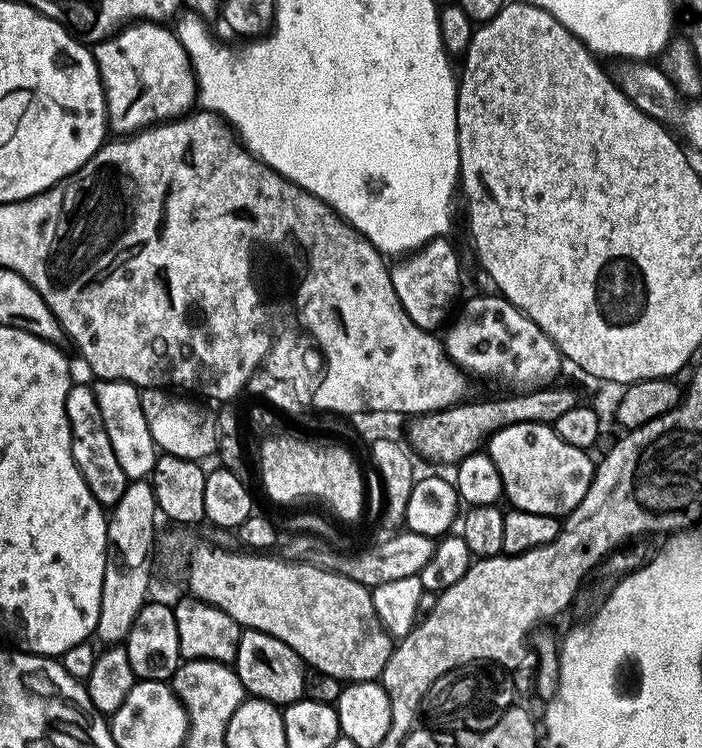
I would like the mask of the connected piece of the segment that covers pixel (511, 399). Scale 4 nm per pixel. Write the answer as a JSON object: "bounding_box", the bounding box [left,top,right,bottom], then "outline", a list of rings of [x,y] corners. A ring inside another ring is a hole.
{"bounding_box":[407,387,578,466],"outline":[[[556,387],[534,388],[530,392],[508,394],[505,395],[508,397],[502,400],[476,400],[473,404],[461,402],[444,408],[441,412],[428,412],[425,416],[417,416],[409,423],[412,425],[408,428],[407,443],[417,457],[425,456],[436,464],[455,466],[471,452],[477,451],[498,428],[522,422],[555,425],[556,420],[566,414],[566,410],[574,410],[578,403],[574,389]]]}

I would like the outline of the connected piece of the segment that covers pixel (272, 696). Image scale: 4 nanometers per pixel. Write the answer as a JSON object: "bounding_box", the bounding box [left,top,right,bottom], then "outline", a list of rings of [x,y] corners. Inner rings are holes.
{"bounding_box":[234,628,305,706],"outline":[[[253,628],[241,631],[234,667],[249,697],[265,700],[277,706],[305,699],[304,661],[298,654],[294,654],[294,650],[290,650],[290,646],[286,646],[286,642],[278,642],[278,638],[270,634],[262,634]]]}

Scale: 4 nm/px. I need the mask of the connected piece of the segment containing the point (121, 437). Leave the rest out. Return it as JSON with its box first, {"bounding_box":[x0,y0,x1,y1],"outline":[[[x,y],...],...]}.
{"bounding_box":[91,380,158,481],"outline":[[[96,380],[91,389],[98,402],[98,414],[102,416],[102,426],[106,430],[118,466],[122,466],[129,481],[151,477],[158,449],[150,434],[150,426],[146,426],[146,416],[142,414],[140,389],[121,380]]]}

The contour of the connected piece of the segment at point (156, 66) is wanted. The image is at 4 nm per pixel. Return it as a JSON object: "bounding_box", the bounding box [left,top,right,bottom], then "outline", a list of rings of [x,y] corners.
{"bounding_box":[92,22,196,134],"outline":[[[132,22],[113,32],[92,48],[97,72],[104,87],[104,102],[107,112],[107,127],[116,134],[141,132],[152,124],[175,120],[177,116],[191,113],[196,100],[195,77],[191,61],[182,42],[171,27],[160,22]]]}

